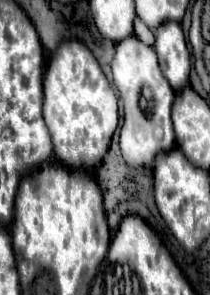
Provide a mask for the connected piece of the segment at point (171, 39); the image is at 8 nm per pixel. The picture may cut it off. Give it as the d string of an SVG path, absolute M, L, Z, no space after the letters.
M166 21L156 29L156 43L154 51L160 61L160 69L174 91L180 91L188 85L190 73L190 51L182 33L180 23Z

